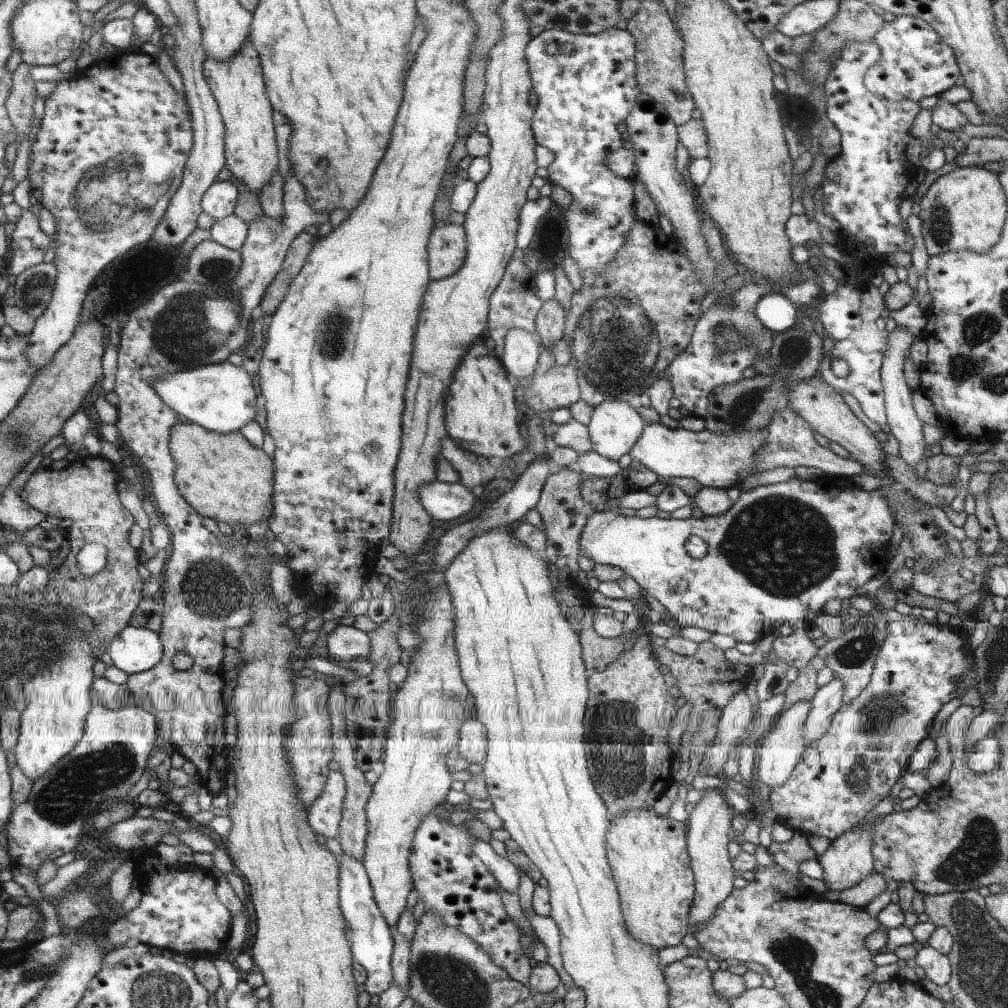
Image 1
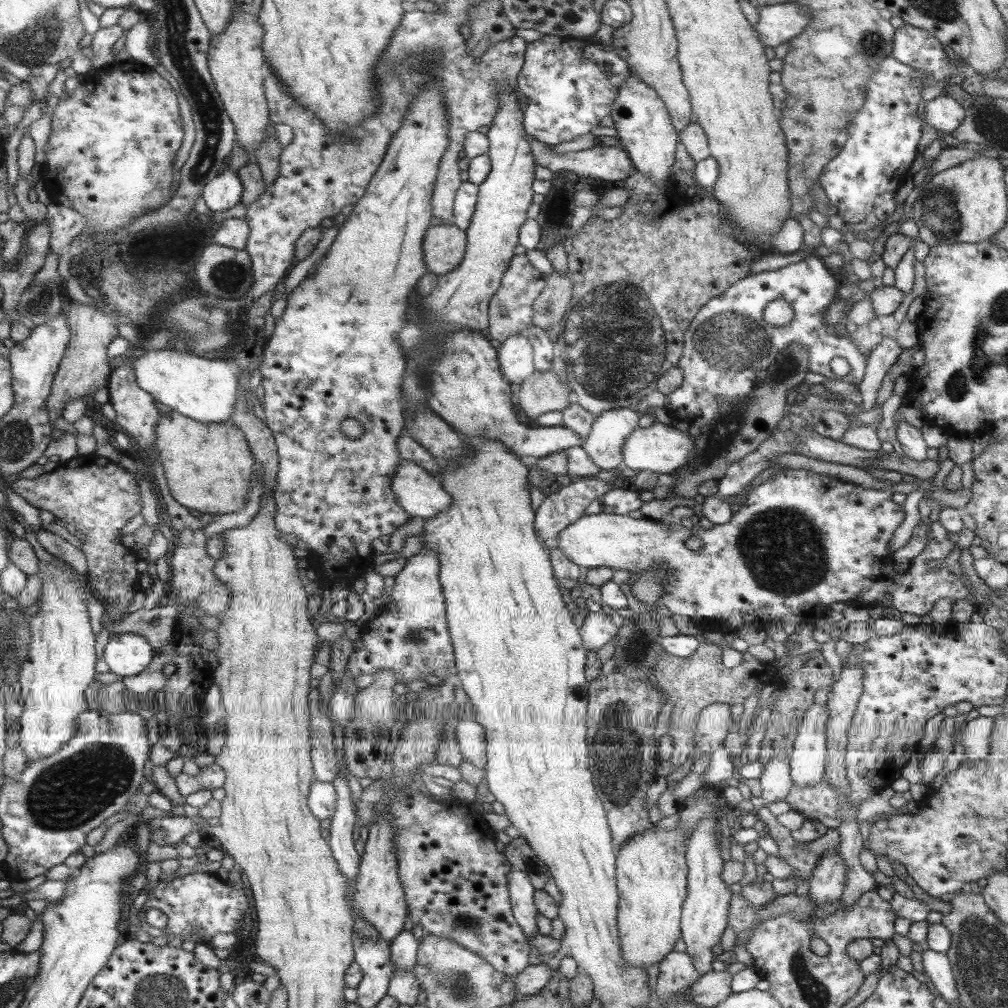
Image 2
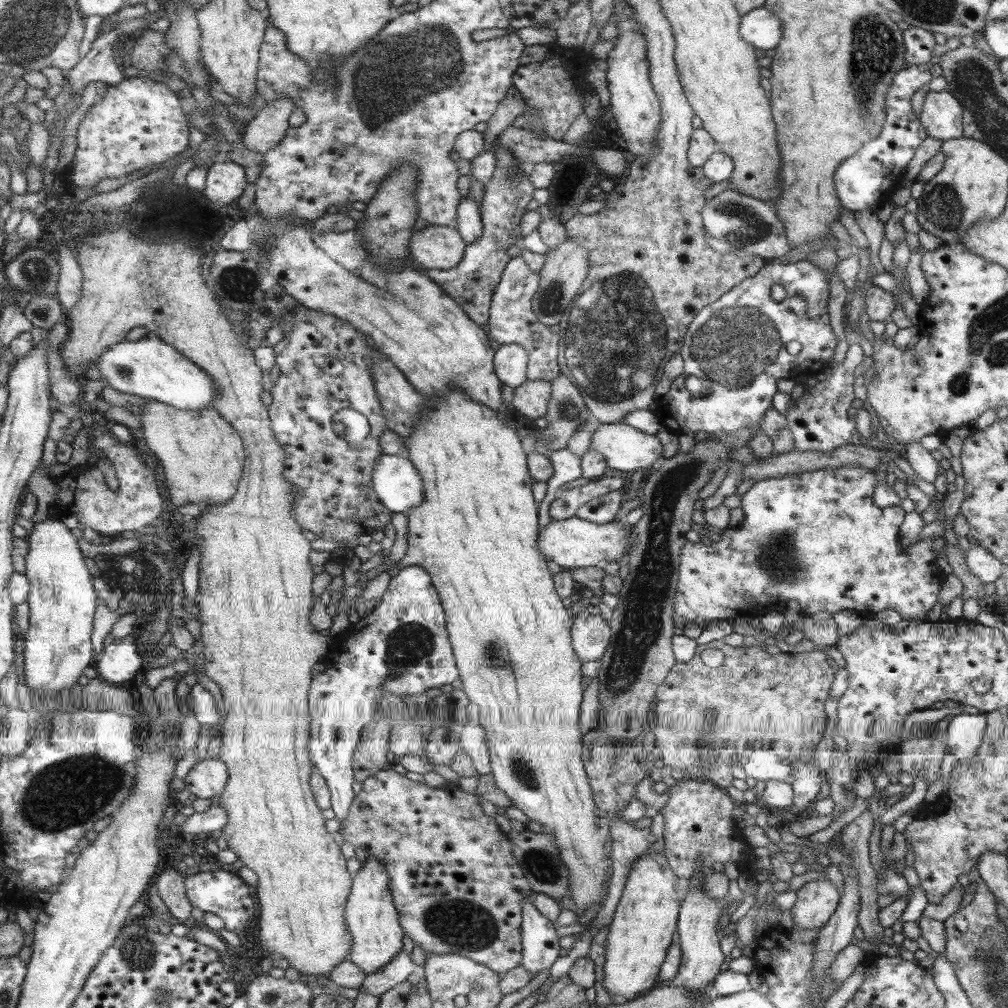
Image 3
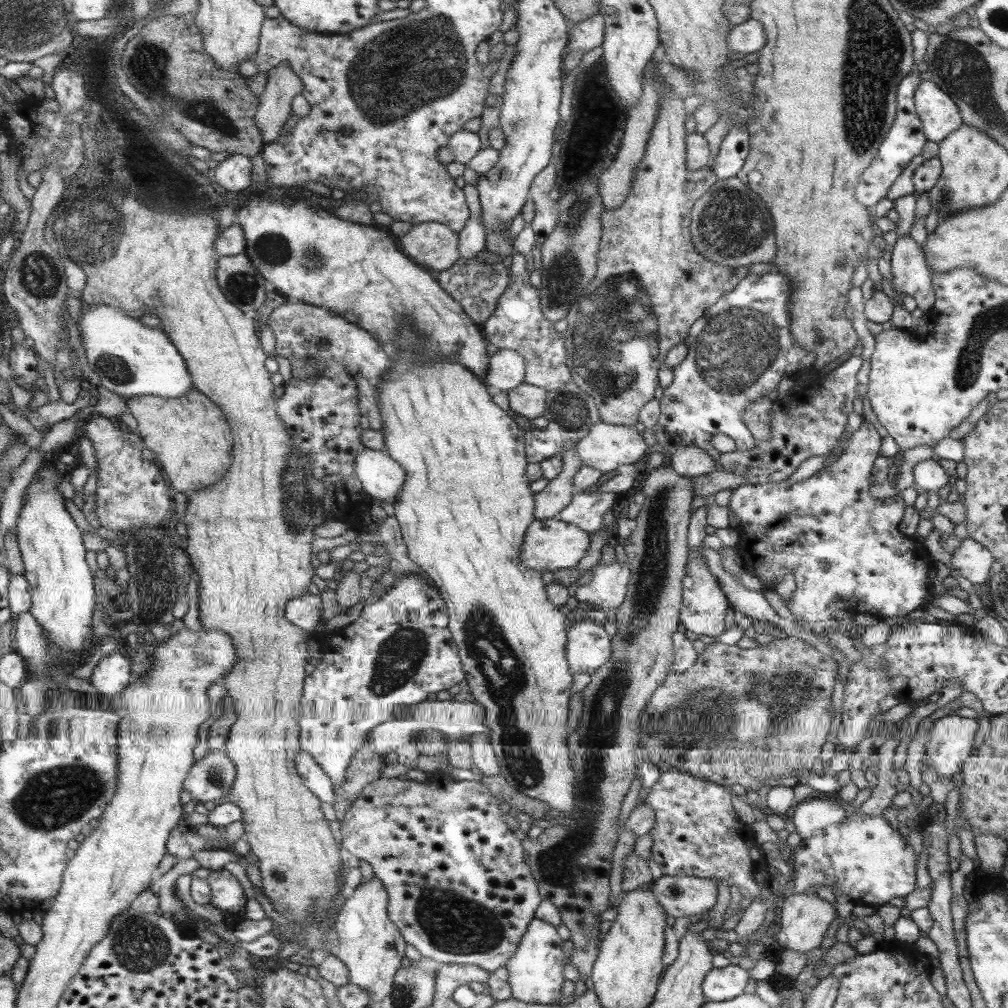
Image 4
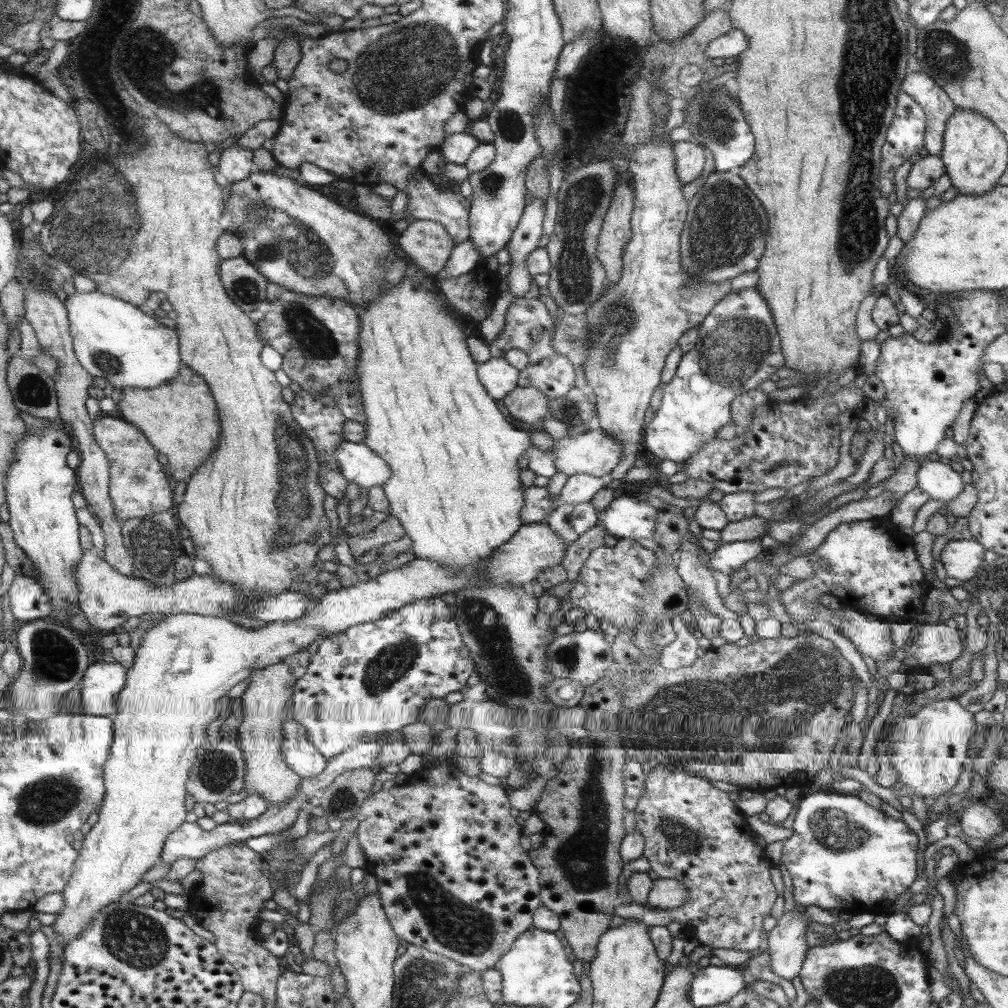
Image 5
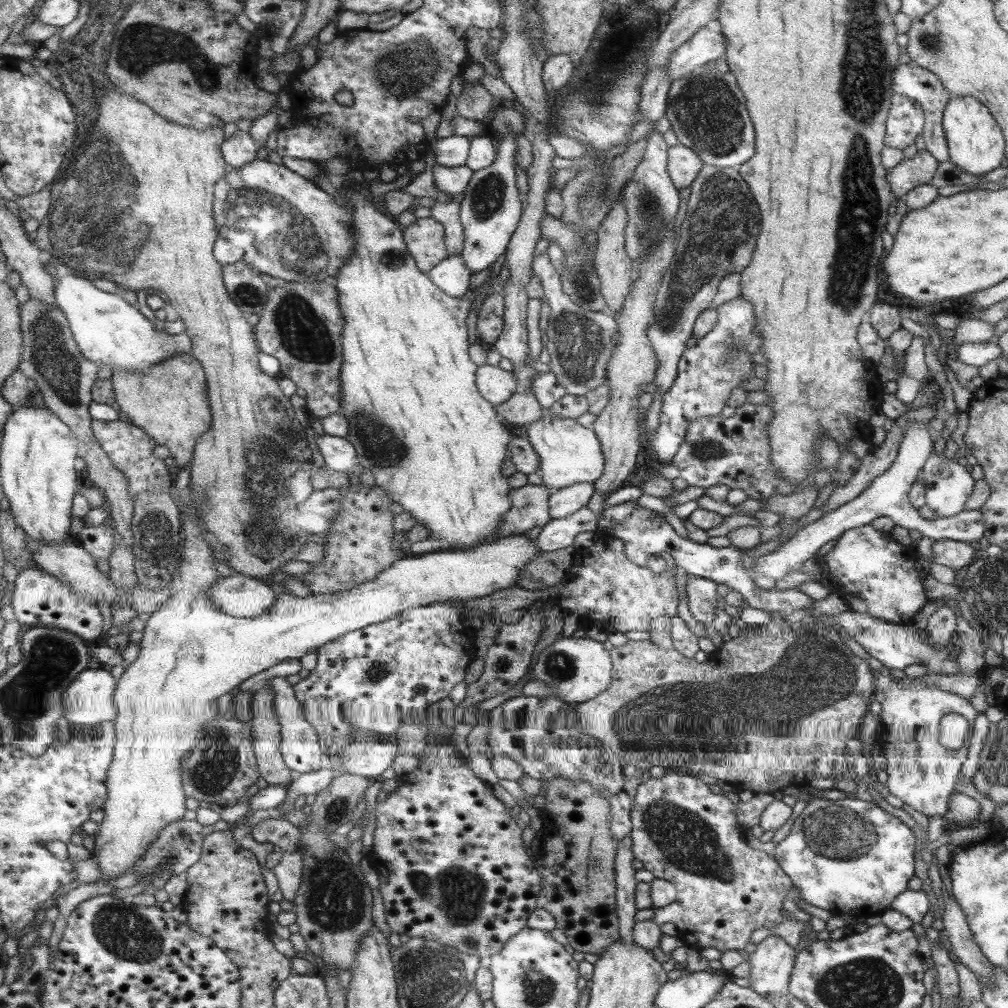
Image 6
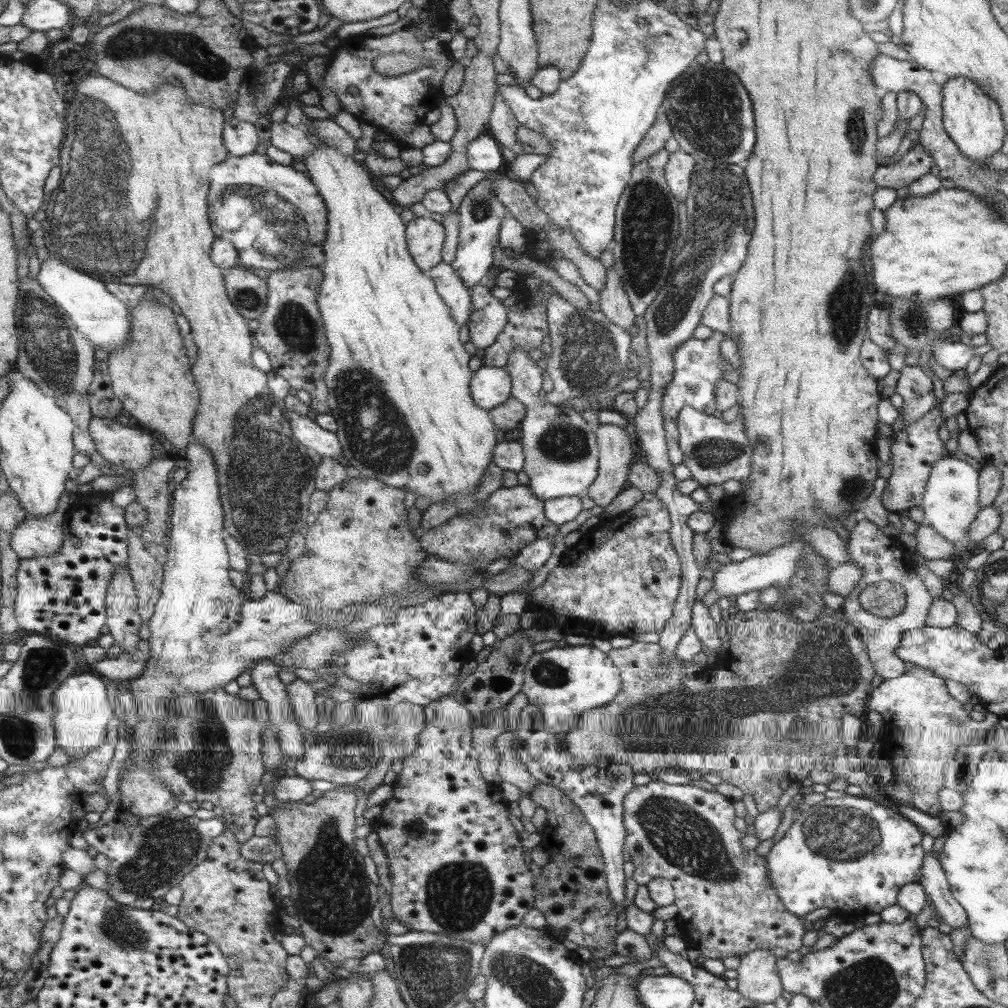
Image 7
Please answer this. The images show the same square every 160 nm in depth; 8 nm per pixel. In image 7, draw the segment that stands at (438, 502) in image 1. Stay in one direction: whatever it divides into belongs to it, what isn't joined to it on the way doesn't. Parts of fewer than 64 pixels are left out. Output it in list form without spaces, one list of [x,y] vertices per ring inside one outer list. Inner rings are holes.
[[[284,411],[293,438],[298,440],[309,452],[319,454],[322,458],[337,458],[342,454],[342,446],[335,433],[323,430],[307,416],[299,416],[293,411]]]

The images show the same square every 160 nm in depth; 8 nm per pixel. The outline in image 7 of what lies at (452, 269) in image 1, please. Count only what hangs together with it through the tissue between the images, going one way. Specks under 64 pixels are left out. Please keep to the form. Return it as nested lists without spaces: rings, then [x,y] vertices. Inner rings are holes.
[[[429,216],[412,218],[406,226],[406,247],[419,269],[429,270],[442,262],[445,227]]]

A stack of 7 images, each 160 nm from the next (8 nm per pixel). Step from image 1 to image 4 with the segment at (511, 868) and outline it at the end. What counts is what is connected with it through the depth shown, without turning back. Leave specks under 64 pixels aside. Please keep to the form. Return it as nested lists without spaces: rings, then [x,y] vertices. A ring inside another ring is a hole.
[[[533,918],[523,933],[522,940],[514,956],[504,966],[508,972],[508,983],[511,987],[511,997],[526,1003],[549,1005],[561,997],[561,968],[565,958],[561,954],[561,937],[557,936],[552,924]]]

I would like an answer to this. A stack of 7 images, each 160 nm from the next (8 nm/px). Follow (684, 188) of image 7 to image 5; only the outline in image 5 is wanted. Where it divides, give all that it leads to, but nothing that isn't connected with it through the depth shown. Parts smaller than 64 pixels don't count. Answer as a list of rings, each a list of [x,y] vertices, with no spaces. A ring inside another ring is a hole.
[[[690,140],[675,141],[672,143],[672,151],[676,158],[676,174],[683,184],[700,176],[705,152],[698,144]]]

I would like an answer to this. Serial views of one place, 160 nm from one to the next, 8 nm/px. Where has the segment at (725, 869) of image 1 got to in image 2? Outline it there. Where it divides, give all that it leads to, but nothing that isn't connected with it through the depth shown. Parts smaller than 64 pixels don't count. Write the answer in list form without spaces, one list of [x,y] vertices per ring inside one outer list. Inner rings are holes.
[[[707,817],[699,821],[688,838],[687,843],[687,896],[682,905],[681,933],[686,951],[692,958],[696,971],[700,974],[711,970],[710,963],[713,956],[709,952],[715,944],[719,944],[719,936],[727,924],[729,914],[730,895],[729,887],[721,879],[723,860],[719,846],[715,842],[715,817]]]

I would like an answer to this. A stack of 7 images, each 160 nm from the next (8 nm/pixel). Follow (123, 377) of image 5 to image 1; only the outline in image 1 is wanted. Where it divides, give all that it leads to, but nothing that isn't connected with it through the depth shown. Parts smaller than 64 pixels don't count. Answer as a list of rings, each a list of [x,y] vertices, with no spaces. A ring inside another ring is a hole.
[[[228,361],[197,366],[187,372],[166,374],[153,385],[167,406],[174,408],[186,422],[217,434],[229,434],[243,428],[255,416],[257,394],[249,374]]]

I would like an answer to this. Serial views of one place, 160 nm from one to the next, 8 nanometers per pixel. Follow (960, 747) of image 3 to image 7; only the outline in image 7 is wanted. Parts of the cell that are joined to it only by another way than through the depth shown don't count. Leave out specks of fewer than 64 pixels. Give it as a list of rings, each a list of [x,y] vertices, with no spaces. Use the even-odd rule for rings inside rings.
[[[915,666],[909,671],[904,671],[897,678],[878,681],[875,690],[872,690],[870,702],[868,702],[870,710],[875,710],[882,716],[883,741],[887,741],[895,747],[889,752],[889,763],[893,773],[891,782],[903,781],[906,786],[909,786],[910,791],[913,791],[910,807],[931,817],[939,817],[939,814],[942,813],[938,794],[939,790],[943,788],[943,768],[947,765],[947,761],[953,759],[953,752],[957,750],[957,744],[959,746],[971,745],[974,738],[987,734],[983,722],[969,718],[967,712],[959,706],[959,702],[955,702],[947,694],[943,681],[931,670]]]

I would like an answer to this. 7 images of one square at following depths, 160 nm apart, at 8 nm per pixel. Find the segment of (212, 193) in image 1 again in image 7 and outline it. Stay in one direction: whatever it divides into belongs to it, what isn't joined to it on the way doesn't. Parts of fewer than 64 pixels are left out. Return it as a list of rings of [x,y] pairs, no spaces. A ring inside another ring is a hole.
[[[233,117],[225,123],[222,138],[231,157],[251,154],[257,148],[257,135],[253,125]]]

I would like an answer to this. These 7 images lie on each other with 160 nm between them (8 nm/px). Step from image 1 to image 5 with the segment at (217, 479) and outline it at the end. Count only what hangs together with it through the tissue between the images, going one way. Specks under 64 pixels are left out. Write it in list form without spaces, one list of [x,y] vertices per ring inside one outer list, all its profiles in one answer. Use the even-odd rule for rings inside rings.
[[[188,366],[171,383],[155,389],[125,389],[118,403],[120,417],[137,425],[155,448],[168,459],[167,471],[174,482],[191,480],[191,472],[208,460],[216,448],[222,430],[218,407],[210,388]]]

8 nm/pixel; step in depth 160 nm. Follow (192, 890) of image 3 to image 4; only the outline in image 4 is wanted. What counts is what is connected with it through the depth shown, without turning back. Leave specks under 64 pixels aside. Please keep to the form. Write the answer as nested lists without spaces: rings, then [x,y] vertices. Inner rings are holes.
[[[225,870],[210,871],[206,881],[210,890],[208,903],[220,910],[230,924],[243,918],[247,898],[239,882]]]

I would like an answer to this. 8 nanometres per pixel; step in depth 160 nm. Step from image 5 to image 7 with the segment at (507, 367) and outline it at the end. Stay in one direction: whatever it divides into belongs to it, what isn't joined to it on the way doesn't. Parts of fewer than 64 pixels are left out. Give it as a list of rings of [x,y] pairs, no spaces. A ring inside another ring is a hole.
[[[481,365],[471,378],[470,395],[476,405],[483,410],[491,410],[511,398],[511,386],[508,371]]]

